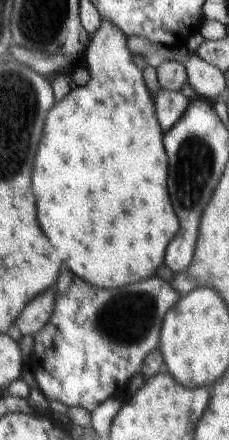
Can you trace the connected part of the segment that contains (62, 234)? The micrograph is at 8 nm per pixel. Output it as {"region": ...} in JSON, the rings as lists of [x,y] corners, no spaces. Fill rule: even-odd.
{"region":[[[101,19],[101,25],[99,26],[99,29],[91,36],[90,42],[88,43],[87,49],[85,50],[81,60],[81,63],[87,67],[89,72],[90,78],[88,84],[85,84],[81,87],[73,86],[71,91],[62,100],[56,101],[54,106],[50,109],[50,112],[48,112],[48,116],[46,116],[46,124],[44,124],[44,132],[42,132],[42,138],[40,138],[40,148],[38,148],[38,156],[36,156],[34,174],[32,174],[32,184],[34,184],[34,190],[36,190],[36,204],[38,204],[38,220],[40,220],[40,226],[42,226],[44,234],[48,236],[50,244],[54,244],[54,250],[58,250],[58,256],[62,256],[62,262],[66,262],[66,266],[68,266],[68,268],[70,268],[70,270],[72,270],[72,272],[74,272],[78,278],[86,280],[87,283],[90,282],[90,284],[93,284],[95,287],[105,289],[115,289],[153,277],[156,274],[156,270],[158,270],[162,264],[165,264],[165,254],[162,254],[162,252],[166,250],[166,244],[168,244],[168,242],[174,238],[174,235],[178,232],[178,228],[180,228],[177,214],[174,214],[174,210],[172,210],[172,204],[170,204],[170,198],[168,198],[168,188],[166,188],[166,174],[168,174],[168,164],[166,164],[166,154],[164,154],[164,146],[162,146],[162,136],[164,132],[160,128],[154,110],[154,96],[146,86],[142,69],[139,68],[136,63],[134,63],[133,59],[133,55],[128,51],[126,46],[126,36],[123,34],[123,32],[116,25],[113,25],[108,19]]]}

